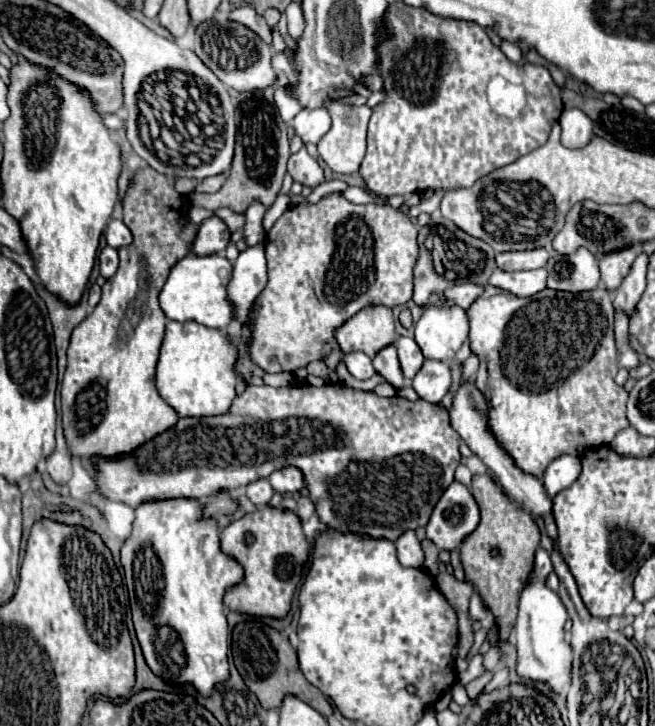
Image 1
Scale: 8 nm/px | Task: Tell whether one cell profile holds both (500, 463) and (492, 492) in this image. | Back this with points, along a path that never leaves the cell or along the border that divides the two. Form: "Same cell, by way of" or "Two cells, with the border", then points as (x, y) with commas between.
Two cells, with the border (487, 471), (496, 477), (504, 491), (515, 502), (518, 502), (518, 505), (521, 505), (535, 517)

